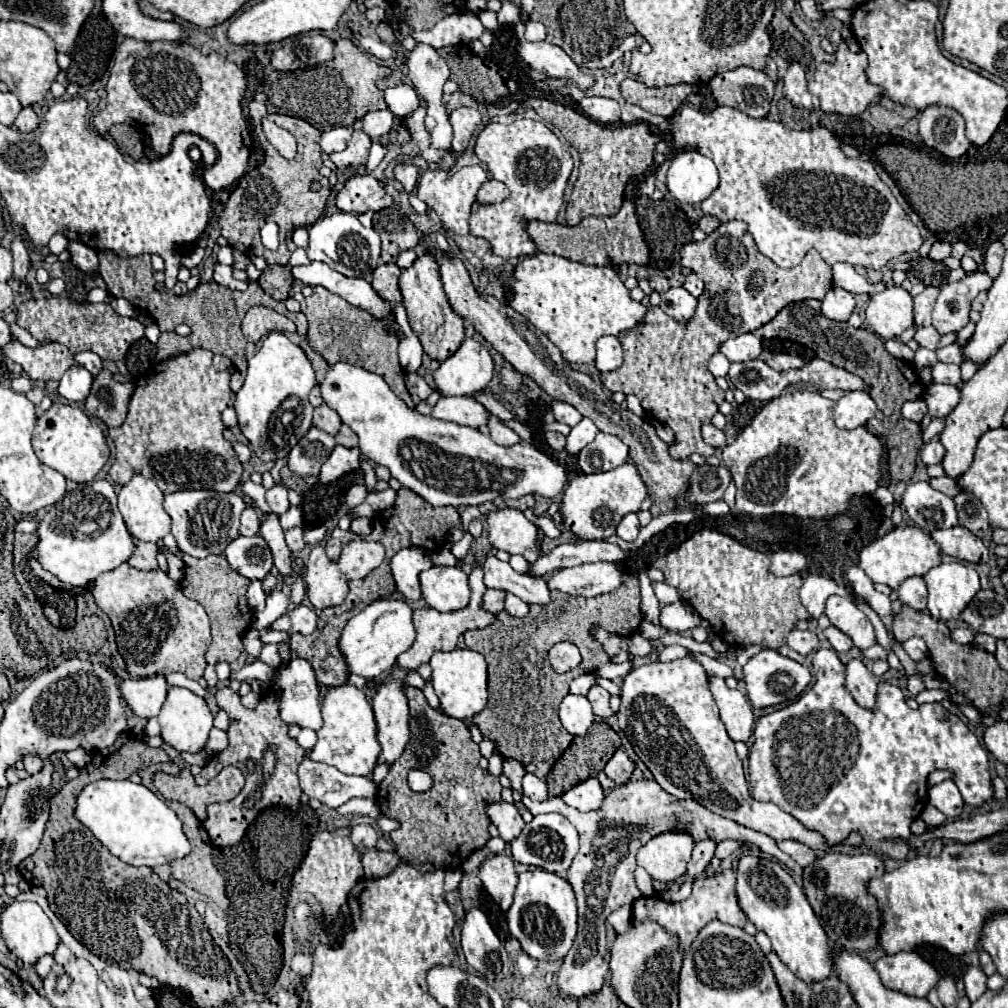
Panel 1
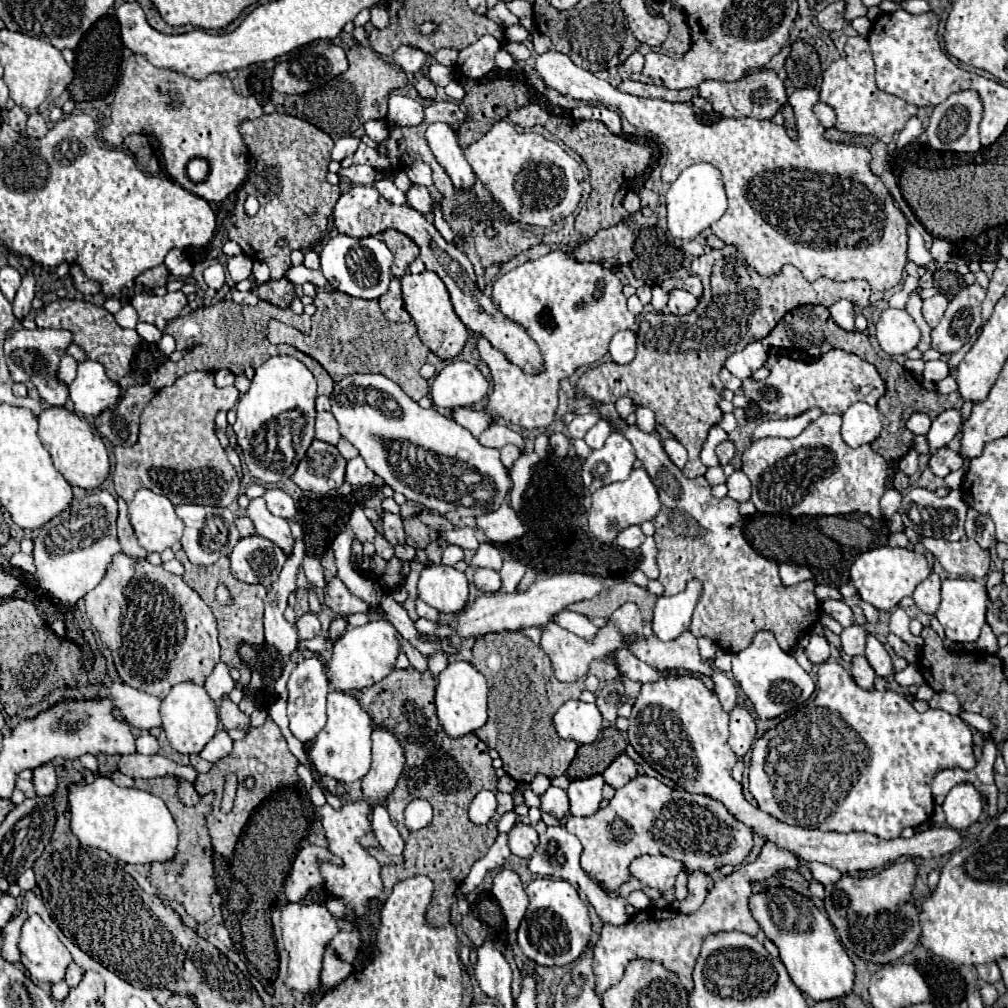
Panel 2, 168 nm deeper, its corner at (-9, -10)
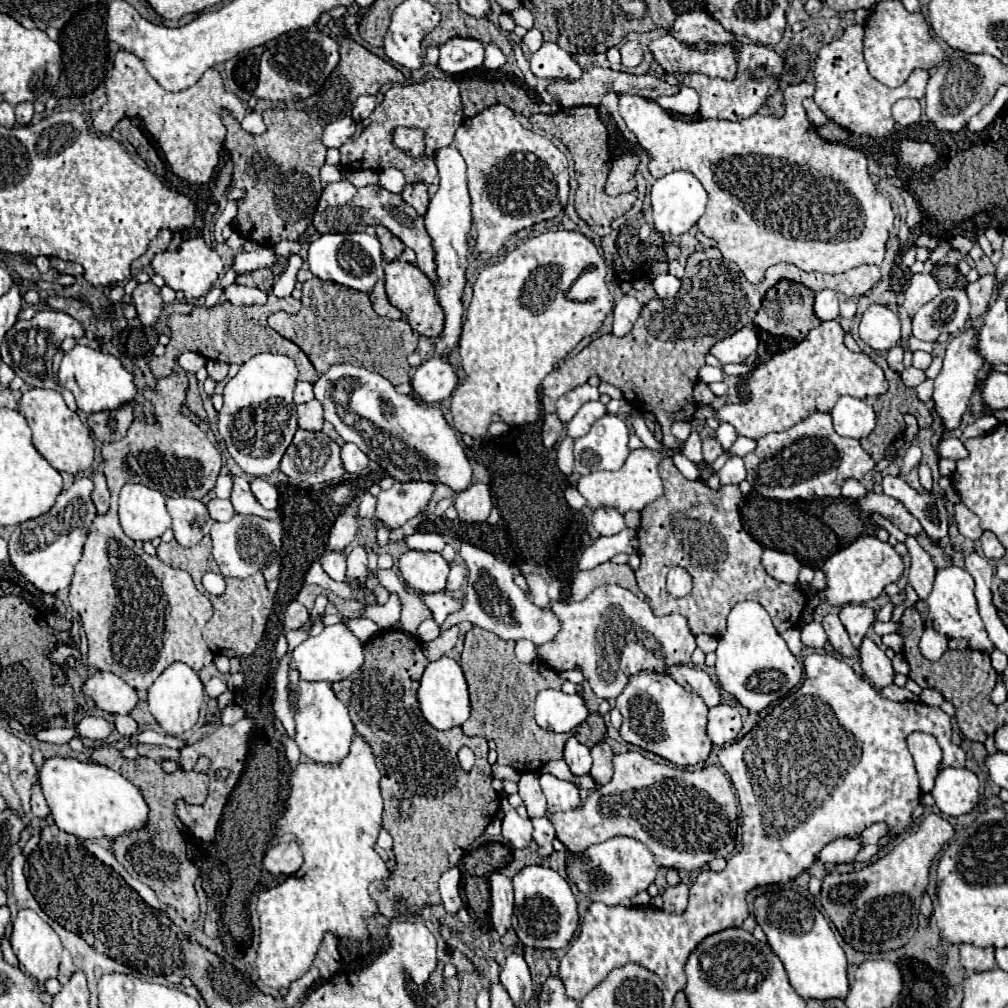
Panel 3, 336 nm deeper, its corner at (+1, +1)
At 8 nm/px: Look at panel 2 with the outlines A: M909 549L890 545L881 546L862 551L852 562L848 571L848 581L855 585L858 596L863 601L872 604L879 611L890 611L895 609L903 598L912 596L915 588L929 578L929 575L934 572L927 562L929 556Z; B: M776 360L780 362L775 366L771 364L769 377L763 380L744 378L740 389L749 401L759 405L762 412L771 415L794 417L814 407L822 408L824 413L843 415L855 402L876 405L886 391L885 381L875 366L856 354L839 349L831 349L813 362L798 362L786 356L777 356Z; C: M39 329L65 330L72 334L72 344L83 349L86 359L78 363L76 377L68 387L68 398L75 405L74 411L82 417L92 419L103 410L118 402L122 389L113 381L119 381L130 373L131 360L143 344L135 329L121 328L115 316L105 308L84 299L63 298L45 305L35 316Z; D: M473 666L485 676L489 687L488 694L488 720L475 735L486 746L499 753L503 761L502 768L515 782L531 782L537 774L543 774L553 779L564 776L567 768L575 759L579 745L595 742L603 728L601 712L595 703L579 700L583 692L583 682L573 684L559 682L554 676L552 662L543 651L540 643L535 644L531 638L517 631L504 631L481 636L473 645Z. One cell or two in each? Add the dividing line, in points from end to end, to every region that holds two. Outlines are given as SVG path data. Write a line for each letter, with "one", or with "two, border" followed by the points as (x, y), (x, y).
A: one
B: one
C: two, border (86, 359), (97, 361), (112, 381)
D: two, border (578, 700), (567, 700), (552, 715), (552, 722), (561, 737), (580, 744)

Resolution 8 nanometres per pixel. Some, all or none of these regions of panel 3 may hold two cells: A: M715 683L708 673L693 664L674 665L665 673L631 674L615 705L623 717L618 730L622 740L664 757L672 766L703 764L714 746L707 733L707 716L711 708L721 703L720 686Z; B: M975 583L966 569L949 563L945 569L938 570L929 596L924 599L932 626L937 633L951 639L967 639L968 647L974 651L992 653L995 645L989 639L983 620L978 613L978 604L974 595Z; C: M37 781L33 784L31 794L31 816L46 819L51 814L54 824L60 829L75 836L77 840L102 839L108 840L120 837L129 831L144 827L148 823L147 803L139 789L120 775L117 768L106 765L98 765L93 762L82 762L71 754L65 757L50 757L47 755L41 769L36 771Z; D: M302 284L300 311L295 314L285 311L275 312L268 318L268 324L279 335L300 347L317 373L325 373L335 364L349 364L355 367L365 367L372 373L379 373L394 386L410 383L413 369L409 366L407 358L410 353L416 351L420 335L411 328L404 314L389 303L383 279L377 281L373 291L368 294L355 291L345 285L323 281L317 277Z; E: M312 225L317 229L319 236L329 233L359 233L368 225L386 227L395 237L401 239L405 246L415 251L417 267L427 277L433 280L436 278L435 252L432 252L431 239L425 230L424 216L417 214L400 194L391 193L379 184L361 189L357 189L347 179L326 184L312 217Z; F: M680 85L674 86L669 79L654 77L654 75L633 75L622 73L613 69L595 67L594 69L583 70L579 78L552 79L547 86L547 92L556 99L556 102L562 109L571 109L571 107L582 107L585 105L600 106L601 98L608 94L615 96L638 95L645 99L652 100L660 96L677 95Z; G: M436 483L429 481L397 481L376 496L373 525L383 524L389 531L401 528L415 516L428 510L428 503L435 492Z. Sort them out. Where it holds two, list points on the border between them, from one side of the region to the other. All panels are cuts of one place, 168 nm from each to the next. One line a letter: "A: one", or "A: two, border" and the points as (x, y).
A: two, border (664, 673), (697, 695), (709, 709)
B: one
C: two, border (37, 781), (43, 797), (50, 813)
D: two, border (368, 294), (371, 306), (378, 314), (394, 319), (404, 318)
E: one
F: one
G: one

